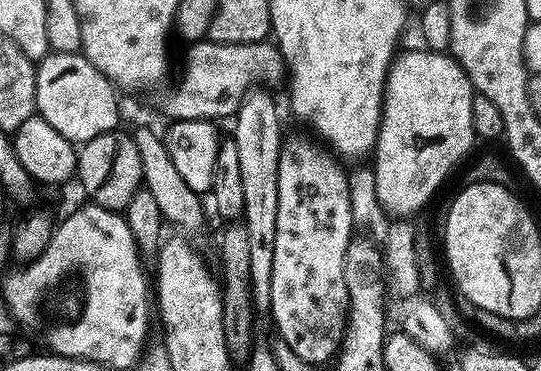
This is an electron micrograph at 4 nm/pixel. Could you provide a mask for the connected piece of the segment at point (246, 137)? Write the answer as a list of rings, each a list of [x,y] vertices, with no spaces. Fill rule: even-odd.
[[[252,90],[245,95],[234,117],[230,138],[238,146],[238,167],[242,173],[242,202],[250,245],[251,301],[257,313],[271,313],[270,282],[274,274],[274,234],[278,234],[278,158],[282,147],[280,112],[271,91]]]

